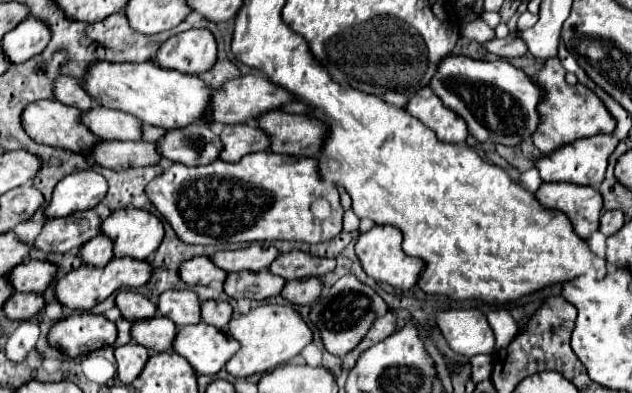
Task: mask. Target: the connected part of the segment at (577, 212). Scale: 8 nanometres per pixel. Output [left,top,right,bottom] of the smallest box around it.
[535,182,603,238]

